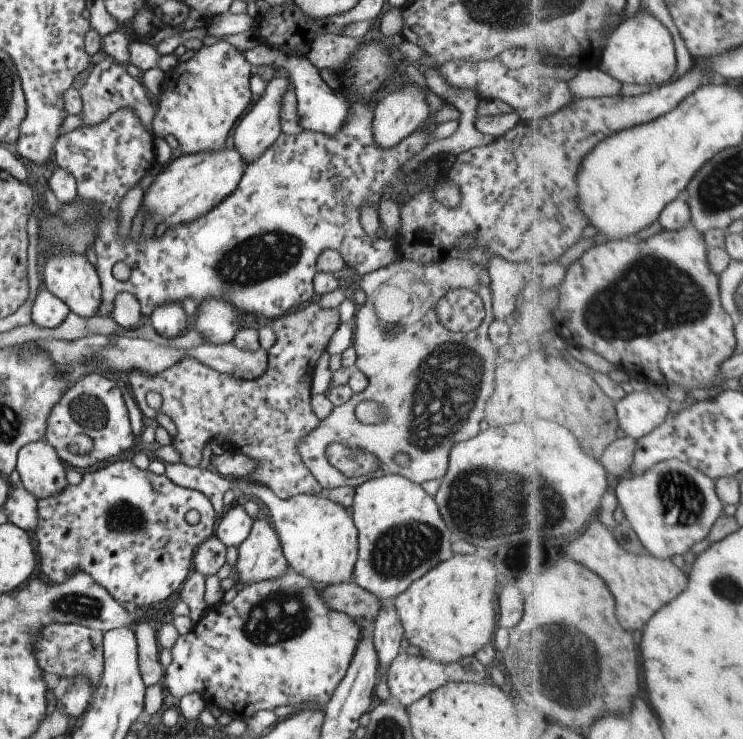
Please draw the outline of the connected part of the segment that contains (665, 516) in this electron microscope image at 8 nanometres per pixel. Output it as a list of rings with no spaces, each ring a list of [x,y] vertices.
[[[681,458],[666,460],[654,470],[648,470],[644,476],[624,476],[616,491],[620,506],[637,533],[645,548],[660,559],[670,559],[676,554],[683,555],[692,550],[694,544],[704,540],[714,524],[723,516],[725,502],[718,494],[717,481],[709,474],[704,474],[697,466]]]

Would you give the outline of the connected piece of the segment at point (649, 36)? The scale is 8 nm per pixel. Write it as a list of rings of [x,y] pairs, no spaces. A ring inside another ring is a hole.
[[[642,9],[637,16],[630,17],[618,27],[616,32],[614,32],[614,36],[609,37],[608,46],[598,56],[598,66],[606,70],[608,74],[621,80],[624,84],[664,85],[665,82],[672,80],[672,76],[678,70],[674,34],[660,18],[657,18],[647,9]]]

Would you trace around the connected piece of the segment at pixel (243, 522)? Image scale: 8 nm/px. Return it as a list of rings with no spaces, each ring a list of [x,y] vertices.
[[[243,506],[220,509],[221,518],[217,522],[215,535],[226,547],[239,548],[248,538],[255,519],[245,512]]]

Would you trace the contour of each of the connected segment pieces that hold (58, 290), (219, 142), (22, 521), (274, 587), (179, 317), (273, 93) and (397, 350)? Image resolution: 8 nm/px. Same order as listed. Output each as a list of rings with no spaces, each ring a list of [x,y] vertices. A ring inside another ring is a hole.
[[[54,249],[46,258],[41,274],[46,290],[60,298],[69,310],[83,317],[97,316],[101,300],[101,285],[96,268],[90,264],[84,253]]]
[[[218,42],[201,49],[182,59],[168,74],[168,86],[162,86],[162,91],[157,98],[157,114],[150,127],[156,137],[175,136],[180,143],[182,154],[223,149],[229,139],[232,126],[248,110],[253,95],[249,84],[252,66],[245,60],[243,54],[236,51],[234,46],[226,42]]]
[[[20,485],[9,495],[2,511],[6,513],[8,522],[18,526],[18,529],[31,535],[37,532],[37,499]]]
[[[289,567],[277,578],[240,586],[238,594],[231,602],[219,601],[214,605],[207,606],[200,620],[194,624],[193,629],[188,634],[180,635],[176,640],[174,647],[171,649],[172,663],[164,668],[165,677],[162,685],[165,685],[168,692],[176,699],[199,693],[204,701],[216,706],[220,711],[239,716],[245,722],[259,711],[273,711],[274,708],[279,706],[308,704],[309,706],[325,707],[333,698],[339,684],[347,676],[357,650],[357,645],[363,636],[363,628],[351,615],[335,611],[332,607],[329,607],[329,604],[321,595],[323,586],[312,584],[312,582],[305,575],[299,574],[296,570]]]
[[[180,303],[160,306],[148,321],[164,341],[174,341],[190,327],[190,318],[187,317]]]
[[[274,77],[254,108],[238,122],[233,144],[248,164],[254,163],[281,136],[281,101],[291,81]]]
[[[452,256],[442,263],[432,265],[420,265],[417,261],[406,258],[394,258],[385,268],[362,276],[357,285],[366,293],[366,304],[357,307],[351,323],[354,328],[352,341],[355,342],[357,354],[354,366],[367,377],[368,387],[362,393],[354,393],[345,404],[334,407],[332,413],[324,420],[319,420],[319,424],[295,447],[301,455],[302,463],[324,489],[343,486],[357,488],[372,478],[389,475],[402,476],[418,485],[429,480],[445,478],[451,449],[454,444],[468,440],[480,432],[484,406],[490,400],[490,394],[494,392],[494,370],[497,370],[500,360],[498,349],[487,335],[487,330],[494,321],[491,282],[488,269],[468,262],[466,256]],[[382,284],[386,284],[386,328],[382,326],[374,308],[376,292]],[[454,288],[477,292],[483,300],[484,320],[478,328],[470,332],[448,331],[440,324],[435,314],[435,304],[447,291]],[[363,400],[372,400],[384,407],[386,418],[380,424],[364,425],[356,419],[356,406]],[[334,441],[374,454],[378,470],[361,477],[346,477],[332,466],[325,456],[326,445]],[[398,454],[408,455],[410,462],[407,466],[400,466],[396,462]]]

